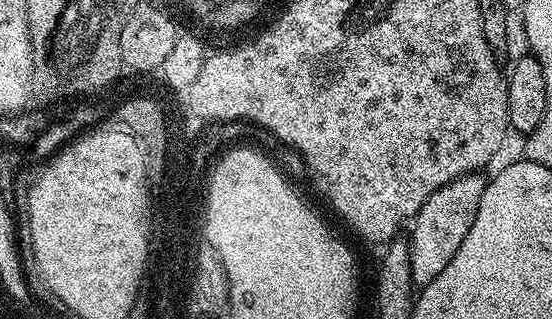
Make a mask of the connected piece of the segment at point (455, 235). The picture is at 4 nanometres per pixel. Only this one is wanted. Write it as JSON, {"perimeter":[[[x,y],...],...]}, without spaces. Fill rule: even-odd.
{"perimeter":[[[480,173],[460,175],[454,181],[442,185],[429,199],[424,202],[422,209],[411,220],[412,235],[410,234],[410,273],[412,282],[423,285],[434,281],[454,253],[458,253],[458,245],[466,241],[466,233],[470,233],[470,225],[474,225],[474,217],[478,213],[478,205],[482,201],[482,193],[486,182]]]}

